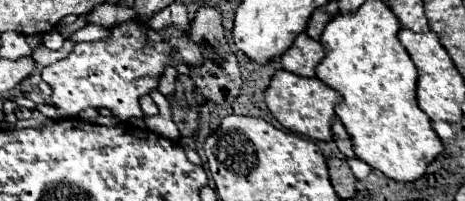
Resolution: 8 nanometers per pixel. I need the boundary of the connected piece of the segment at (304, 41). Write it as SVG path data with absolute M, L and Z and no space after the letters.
M300 33L294 39L294 45L280 57L282 69L302 75L302 77L314 77L316 65L324 59L324 49L320 41L314 41L306 33Z

